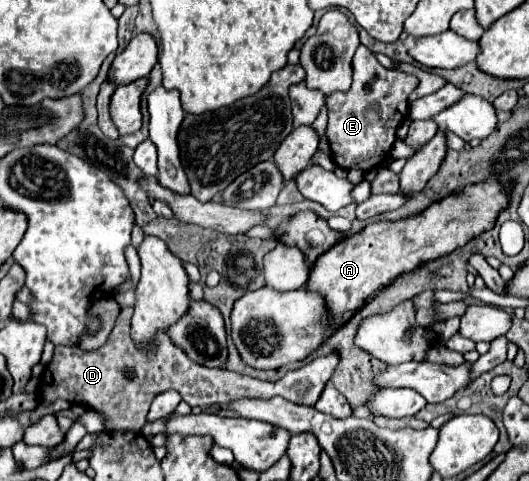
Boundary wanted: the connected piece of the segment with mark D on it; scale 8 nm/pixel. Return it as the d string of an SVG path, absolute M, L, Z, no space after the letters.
M123 308L117 324L101 350L83 352L79 346L55 346L53 362L45 368L41 380L41 396L43 402L51 402L55 398L65 398L71 404L85 404L95 412L105 414L107 430L121 432L141 432L147 422L147 412L153 398L165 390L177 390L181 398L191 406L207 408L211 404L229 404L241 398L273 398L281 396L293 404L315 406L319 400L327 380L335 372L339 362L337 354L329 354L325 358L317 358L311 364L287 372L281 380L267 382L251 376L241 376L237 372L229 372L223 368L205 368L187 358L187 354L171 342L169 336L159 336L159 344L155 348L139 350L135 348L129 328L131 328L131 308Z

